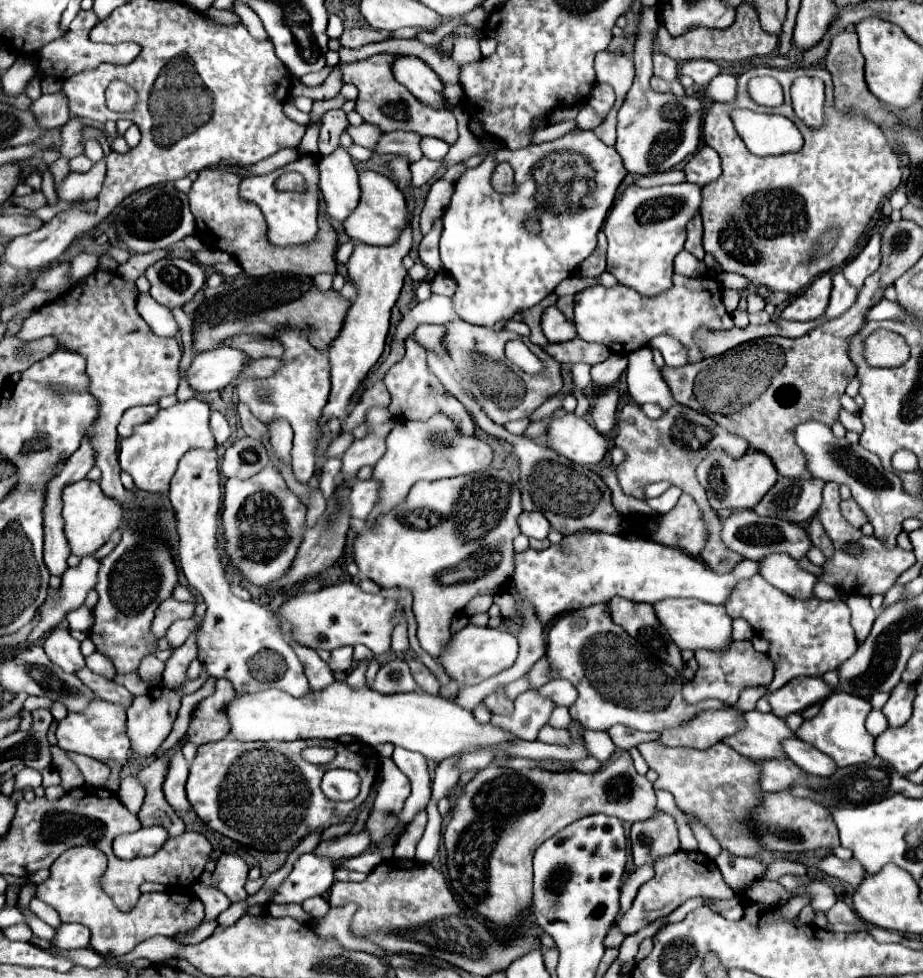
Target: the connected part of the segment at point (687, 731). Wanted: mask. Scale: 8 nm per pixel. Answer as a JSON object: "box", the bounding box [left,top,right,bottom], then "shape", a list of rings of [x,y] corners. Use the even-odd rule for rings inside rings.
{"box":[661,708,741,748],"shape":[[[735,708],[727,710],[703,710],[695,714],[681,728],[665,728],[661,732],[661,742],[665,746],[689,746],[689,748],[709,748],[731,736],[741,728],[741,712]]]}

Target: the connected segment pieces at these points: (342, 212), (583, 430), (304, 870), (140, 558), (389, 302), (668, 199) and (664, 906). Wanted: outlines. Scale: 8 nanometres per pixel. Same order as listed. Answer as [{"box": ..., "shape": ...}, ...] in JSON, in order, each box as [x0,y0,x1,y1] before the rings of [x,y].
[{"box":[319,146,357,222],"shape":[[[339,146],[331,156],[319,160],[319,188],[327,202],[327,214],[339,222],[343,222],[357,206],[357,170],[343,146]]]},{"box":[545,414,609,466],"shape":[[[575,414],[551,418],[545,444],[559,456],[581,466],[599,464],[609,450],[607,440],[585,418],[577,418]]]},{"box":[271,854,335,904],"shape":[[[303,854],[293,864],[291,874],[271,894],[271,904],[303,904],[303,900],[323,894],[333,884],[335,864],[315,854]]]},{"box":[89,530,177,674],"shape":[[[125,530],[115,550],[101,560],[97,594],[99,602],[93,610],[95,624],[89,630],[89,638],[97,650],[111,658],[117,674],[133,674],[145,656],[155,654],[157,638],[151,632],[153,612],[161,600],[171,598],[177,584],[177,566],[171,558],[171,548],[157,534],[143,534]]]},{"box":[319,156,415,426],"shape":[[[393,156],[389,162],[389,170],[393,174],[395,186],[405,194],[407,200],[407,210],[409,210],[409,220],[397,238],[395,244],[391,246],[369,246],[369,244],[357,244],[353,250],[353,256],[347,262],[349,268],[349,280],[355,282],[359,294],[355,302],[351,304],[343,330],[337,336],[337,340],[329,348],[329,360],[331,360],[331,394],[329,402],[323,408],[323,414],[319,418],[319,424],[325,426],[331,418],[345,420],[347,418],[347,406],[351,402],[351,396],[367,376],[367,372],[377,364],[379,356],[383,354],[385,348],[385,338],[389,332],[389,318],[391,318],[391,308],[403,288],[403,278],[407,274],[403,266],[403,258],[411,250],[411,218],[415,210],[415,198],[409,190],[411,184],[411,170],[409,170],[409,160],[405,156]]]},{"box":[603,182,701,294],"shape":[[[683,182],[675,186],[657,186],[657,188],[641,188],[637,184],[629,186],[619,202],[611,208],[603,232],[607,236],[607,272],[611,272],[619,284],[635,288],[641,294],[657,294],[671,286],[673,278],[673,258],[683,250],[685,244],[685,224],[693,214],[697,214],[701,204],[701,186]]]},{"box":[617,850,735,936],"shape":[[[679,850],[675,854],[657,858],[657,862],[653,866],[655,866],[655,876],[639,888],[631,908],[617,920],[617,928],[625,936],[635,934],[637,930],[645,928],[649,922],[671,914],[679,904],[683,904],[689,898],[701,896],[701,898],[711,898],[711,900],[729,900],[735,896],[733,888],[729,888],[721,876],[721,872],[717,872],[715,862],[709,860],[701,852]]]}]

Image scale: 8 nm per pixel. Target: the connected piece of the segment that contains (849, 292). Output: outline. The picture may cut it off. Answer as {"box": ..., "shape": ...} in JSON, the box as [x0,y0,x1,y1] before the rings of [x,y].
{"box":[825,270,857,320],"shape":[[[835,270],[835,272],[833,272],[831,300],[829,300],[829,308],[827,308],[827,312],[825,312],[825,314],[829,316],[829,320],[841,316],[841,312],[845,312],[845,310],[853,304],[855,296],[857,296],[857,288],[851,286],[851,284],[845,280],[845,276],[843,276],[841,270]]]}

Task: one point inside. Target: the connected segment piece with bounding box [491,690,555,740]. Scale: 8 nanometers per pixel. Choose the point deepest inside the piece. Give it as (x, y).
(532, 711)

